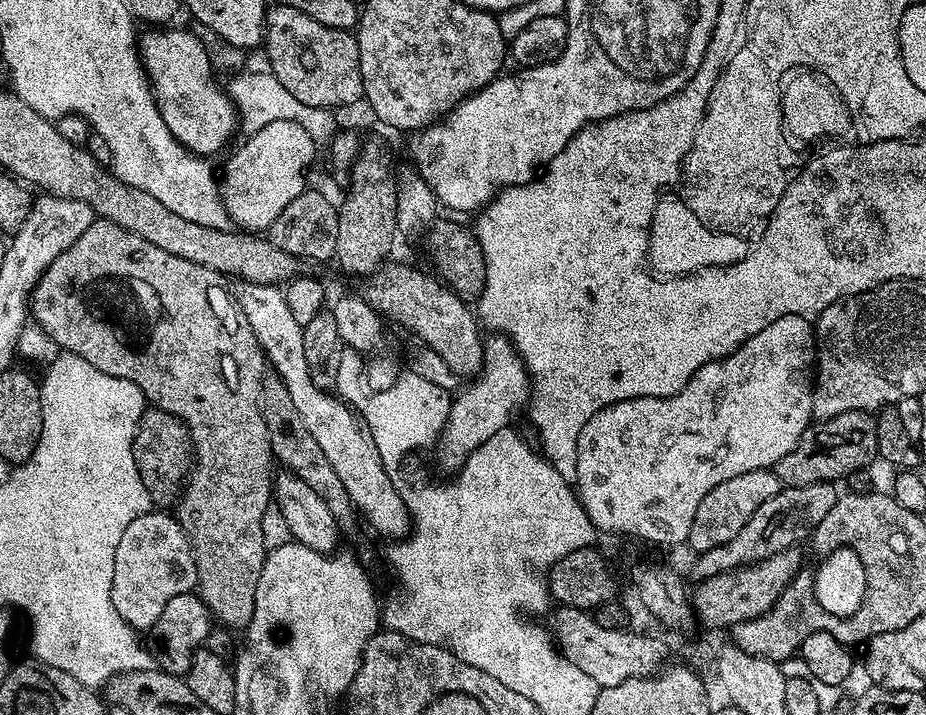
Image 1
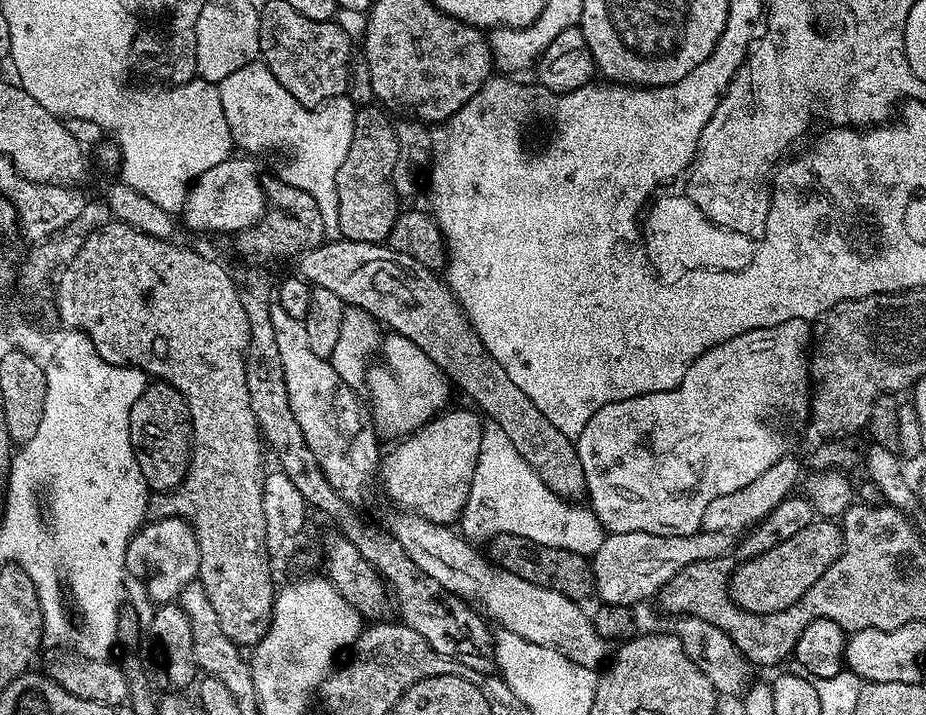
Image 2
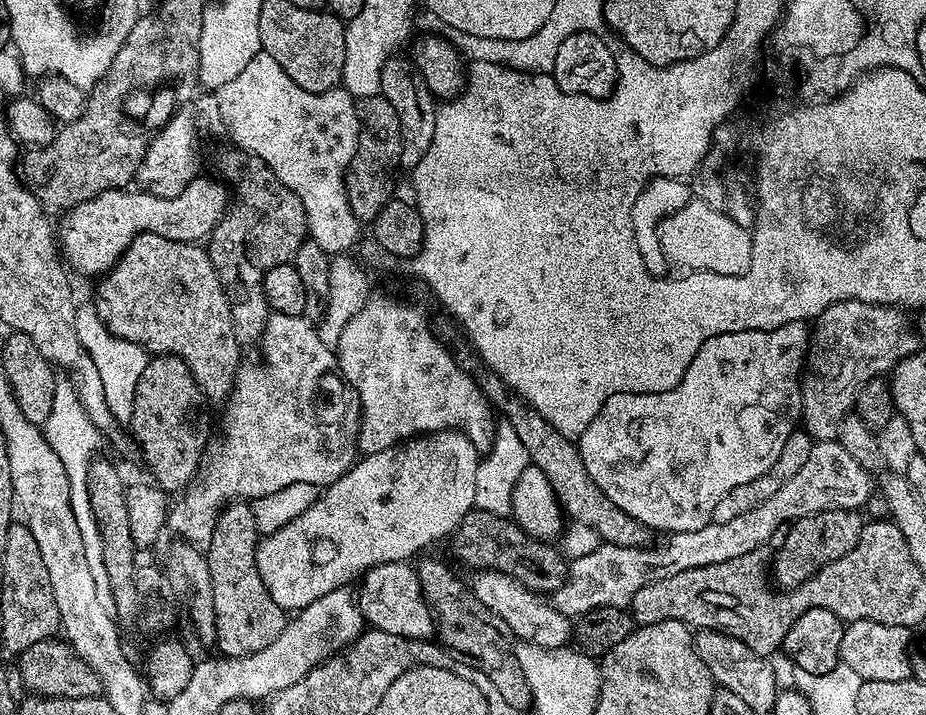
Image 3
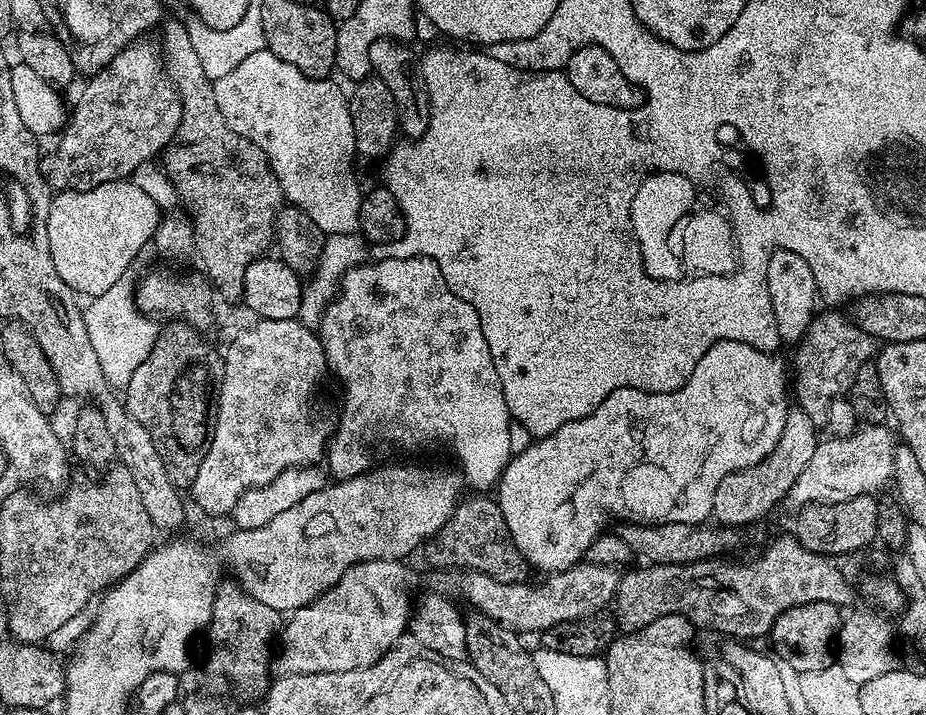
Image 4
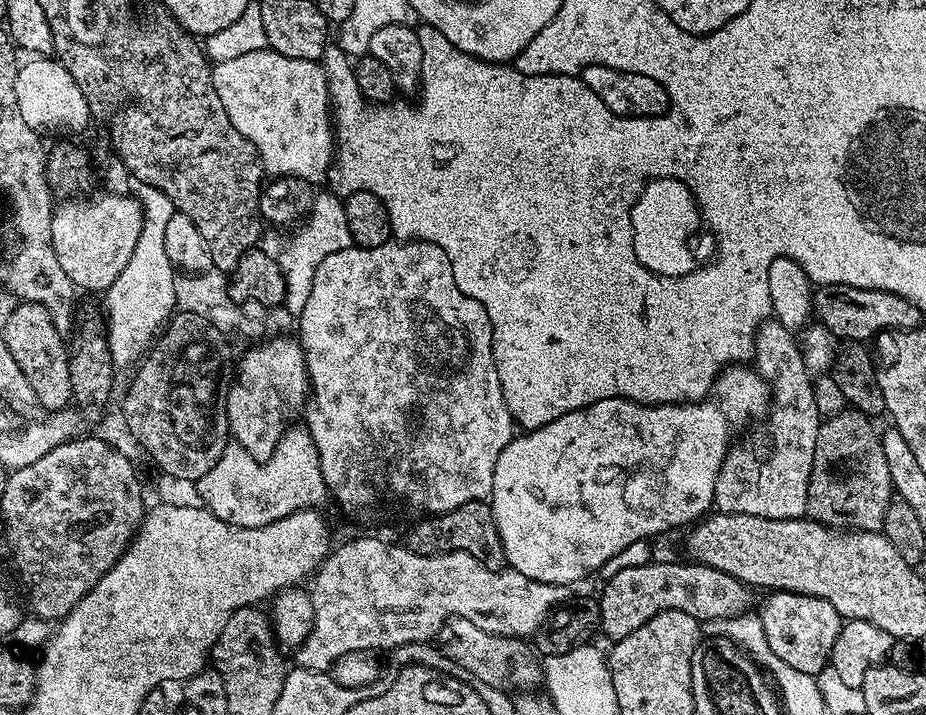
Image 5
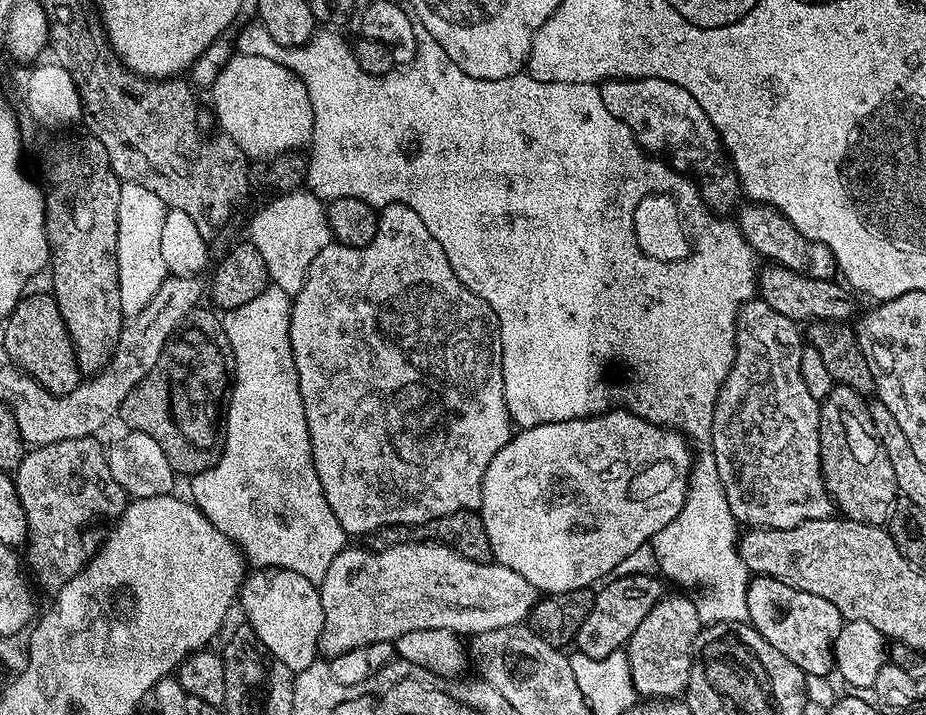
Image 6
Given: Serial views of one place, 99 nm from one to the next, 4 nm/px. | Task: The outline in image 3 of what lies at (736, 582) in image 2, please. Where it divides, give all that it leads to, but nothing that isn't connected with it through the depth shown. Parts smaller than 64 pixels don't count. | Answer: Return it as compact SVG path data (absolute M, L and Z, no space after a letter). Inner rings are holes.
M840 508L826 509L824 512L792 521L783 533L785 536L780 549L774 552L770 560L770 576L775 587L780 590L797 588L828 563L850 554L862 534L865 523L865 517L859 511Z

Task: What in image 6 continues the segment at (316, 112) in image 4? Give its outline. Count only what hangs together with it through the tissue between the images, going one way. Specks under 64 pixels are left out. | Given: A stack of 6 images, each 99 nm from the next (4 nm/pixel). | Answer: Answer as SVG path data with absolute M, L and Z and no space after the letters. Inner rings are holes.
M233 54L220 68L210 87L212 108L216 111L219 131L230 137L252 162L267 162L273 156L282 156L304 150L311 145L314 130L314 110L303 82L286 66L278 65L267 58Z

